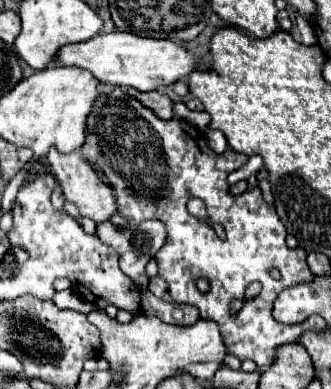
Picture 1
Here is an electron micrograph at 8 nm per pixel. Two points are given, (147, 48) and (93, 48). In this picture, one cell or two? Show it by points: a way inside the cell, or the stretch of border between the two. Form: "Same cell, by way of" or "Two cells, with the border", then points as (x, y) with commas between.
Same cell, by way of (120, 49)

